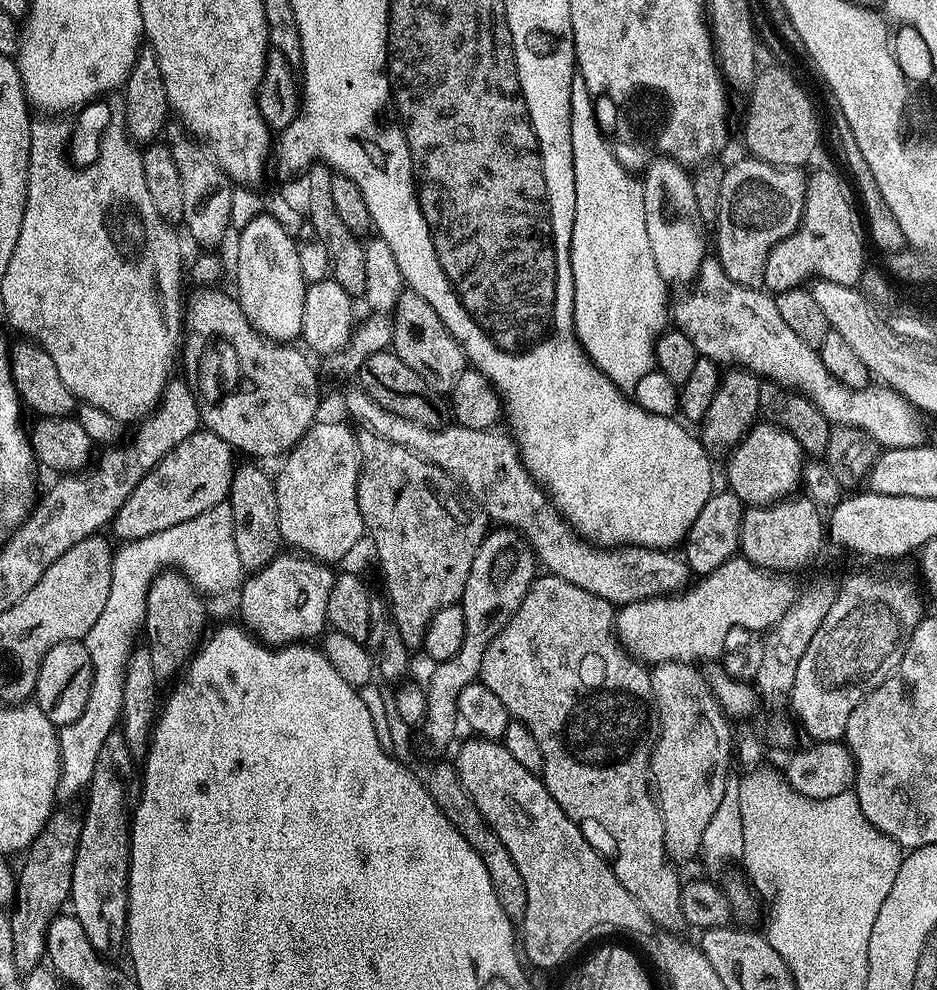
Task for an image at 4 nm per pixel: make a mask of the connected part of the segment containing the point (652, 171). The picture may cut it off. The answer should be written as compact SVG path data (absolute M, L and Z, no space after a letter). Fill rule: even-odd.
M657 155L643 169L642 179L646 202L646 235L650 238L650 251L654 253L654 266L658 266L658 274L662 274L665 284L691 285L700 272L706 249L689 169L669 156Z

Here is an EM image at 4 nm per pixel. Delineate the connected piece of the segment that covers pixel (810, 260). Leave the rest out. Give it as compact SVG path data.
M820 168L807 177L800 225L770 249L764 263L762 284L769 293L799 288L813 278L842 282L842 286L861 283L866 267L866 224L853 185L841 176L828 168Z

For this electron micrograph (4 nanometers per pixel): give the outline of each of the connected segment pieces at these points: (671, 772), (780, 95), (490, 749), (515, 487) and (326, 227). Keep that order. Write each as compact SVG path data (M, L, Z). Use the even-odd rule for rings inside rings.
M675 660L651 665L652 685L656 699L656 711L660 714L660 730L656 737L657 749L676 748L676 756L653 755L651 775L660 779L660 796L658 792L658 807L662 826L664 827L664 849L672 862L688 860L699 853L702 846L702 833L710 818L718 810L722 802L722 794L726 794L726 782L730 779L728 767L734 764L734 735L729 717L718 698L712 693L712 686L707 675L699 672L697 665L692 662Z
M784 68L757 71L748 97L748 113L744 116L744 144L757 160L777 164L779 168L800 168L812 156L820 140L820 124L812 109L812 100L804 88Z
M468 738L464 745L456 752L454 763L458 770L458 778L462 778L462 786L466 786L466 790L470 794L470 798L474 802L474 806L478 806L478 810L482 814L482 818L486 818L486 822L494 830L494 834L498 834L498 838L502 838L506 850L510 850L510 858L514 858L519 872L522 874L522 882L526 882L526 895L528 896L528 921L527 921L527 946L528 952L531 953L532 960L539 961L539 964L555 964L556 960L567 952L567 948L572 948L572 944L576 939L584 938L596 930L600 936L608 936L611 932L644 932L650 928L648 915L642 910L642 906L638 906L638 902L634 902L634 898L630 898L630 894L626 890L626 886L622 886L622 882L618 882L618 878L612 873L612 867L608 865L607 860L603 856L598 855L590 846L590 842L586 842L586 838L582 834L579 824L575 820L564 813L562 806L558 806L558 802L554 802L554 798L548 792L547 786L543 779L537 773L526 770L526 766L522 766L517 760L510 755L510 750L504 748L503 743L494 740L485 740L483 738Z
M353 386L345 394L344 408L360 423L361 429L418 454L452 477L473 501L479 503L489 521L516 529L531 544L539 563L543 567L545 564L551 575L566 578L566 582L574 582L574 586L582 586L582 590L590 590L590 594L598 598L606 598L613 606L676 594L689 583L690 569L675 551L643 548L637 544L601 546L583 539L560 515L551 495L529 474L511 435L487 428L474 430L455 422L442 428L427 428L410 422L410 418L390 414L390 410L378 406L378 402L359 386Z
M313 163L307 169L308 176L308 208L306 207L306 220L314 231L320 235L320 240L324 243L324 252L328 255L328 260L332 263L331 279L338 282L353 298L363 297L366 286L365 275L365 241L356 236L342 223L342 218L338 214L338 209L334 207L334 201L330 194L330 182L333 178L333 171L326 164Z

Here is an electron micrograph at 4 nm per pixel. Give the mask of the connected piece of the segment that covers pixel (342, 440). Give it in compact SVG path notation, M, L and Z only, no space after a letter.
M317 422L296 443L296 447L283 457L280 473L275 473L276 517L280 539L289 549L311 556L321 562L333 562L348 556L360 539L365 539L364 519L358 510L358 478L360 477L360 451L356 445L356 432L344 424Z

